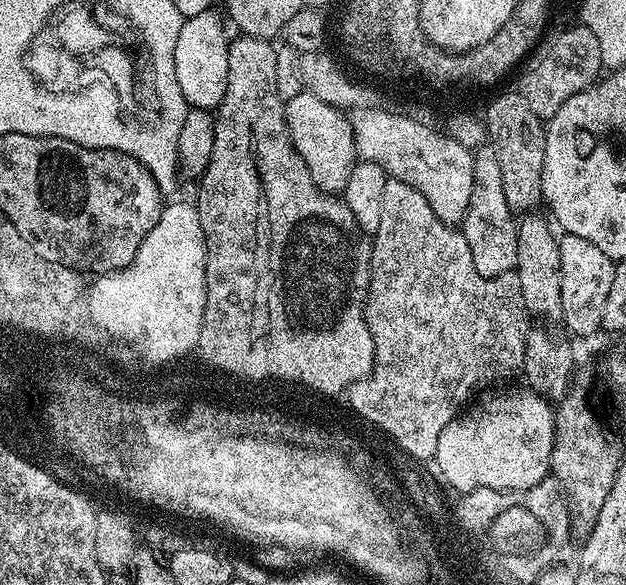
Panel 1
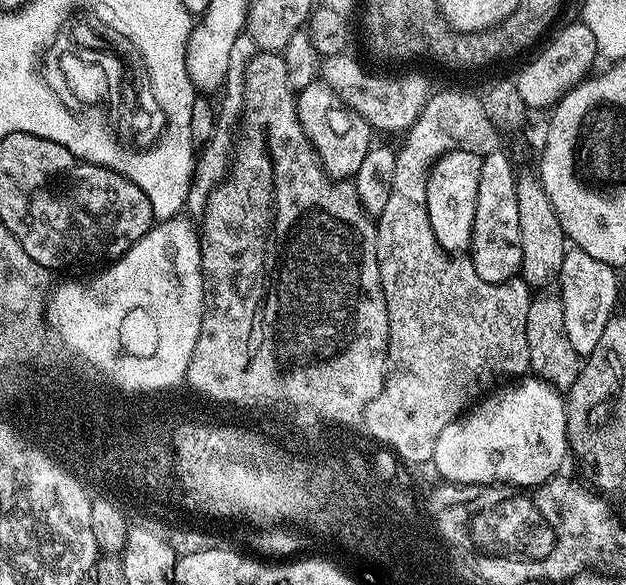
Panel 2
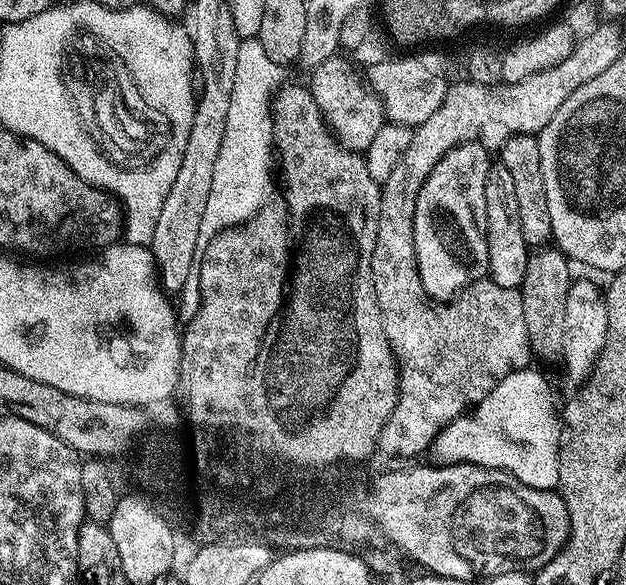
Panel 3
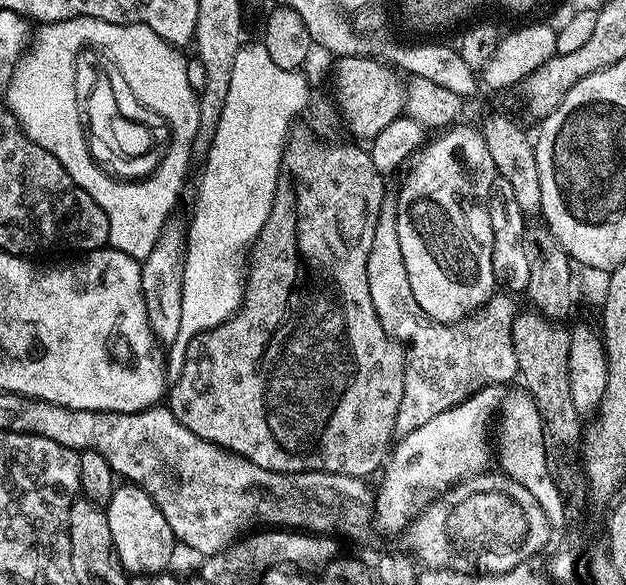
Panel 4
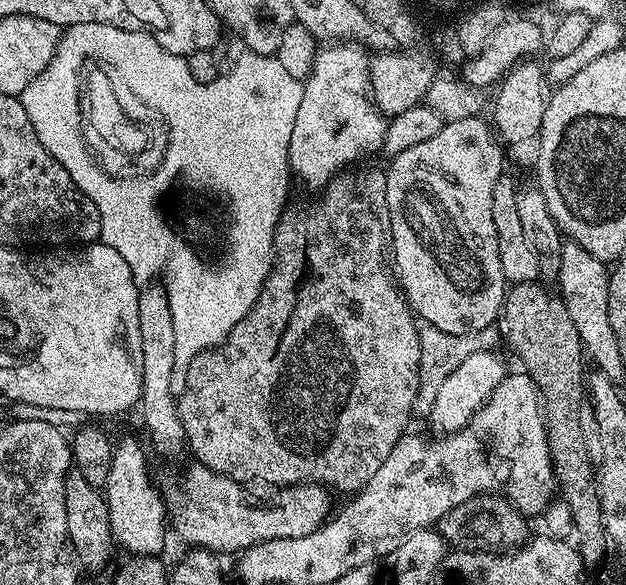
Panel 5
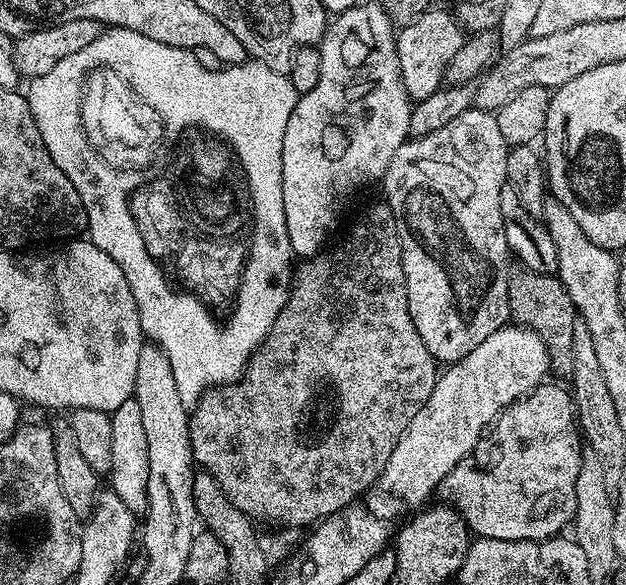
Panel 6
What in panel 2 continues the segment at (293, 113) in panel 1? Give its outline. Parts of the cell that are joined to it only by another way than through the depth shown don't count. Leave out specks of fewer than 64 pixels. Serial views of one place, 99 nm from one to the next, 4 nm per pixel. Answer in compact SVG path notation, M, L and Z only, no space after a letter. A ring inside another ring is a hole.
M320 78L310 82L310 86L299 89L296 109L324 169L337 178L355 177L358 166L362 166L362 158L366 158L368 151L374 147L374 130L366 118L348 107L343 98Z

